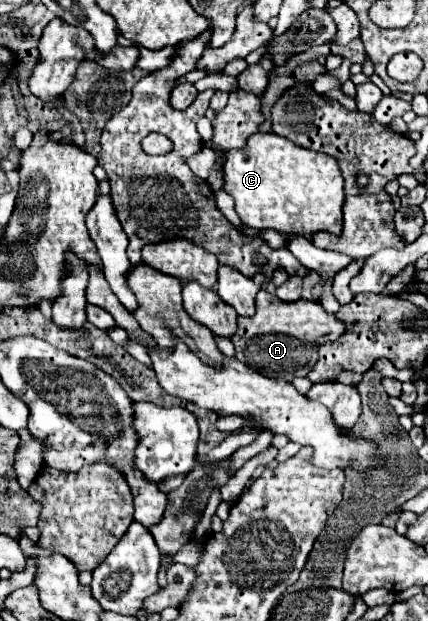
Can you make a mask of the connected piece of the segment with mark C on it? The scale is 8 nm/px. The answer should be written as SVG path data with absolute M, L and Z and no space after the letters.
M254 133L248 137L242 149L230 149L224 161L226 185L224 189L234 197L236 213L242 223L256 229L274 229L282 235L306 235L312 237L318 231L338 235L342 231L342 205L344 205L344 177L338 161L314 149L302 149L292 141L274 133Z

